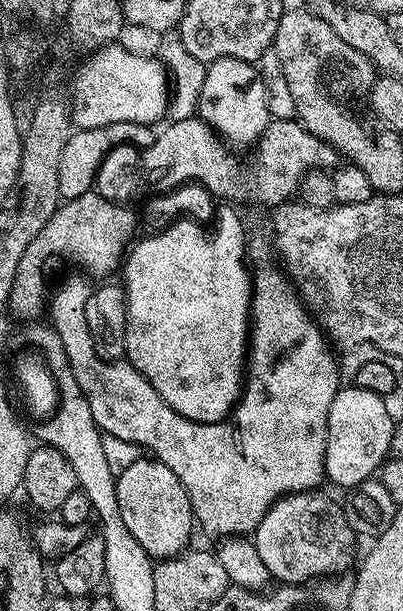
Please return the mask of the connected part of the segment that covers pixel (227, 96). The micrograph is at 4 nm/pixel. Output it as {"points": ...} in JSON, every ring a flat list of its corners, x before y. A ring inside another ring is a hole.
{"points":[[224,57,209,64,203,89,200,90,196,115,231,148,253,148,272,121,268,104,264,102,264,85,258,75,257,66,232,57]]}

